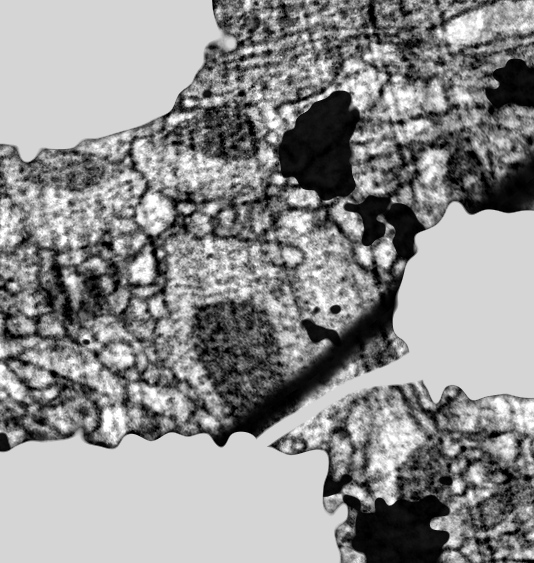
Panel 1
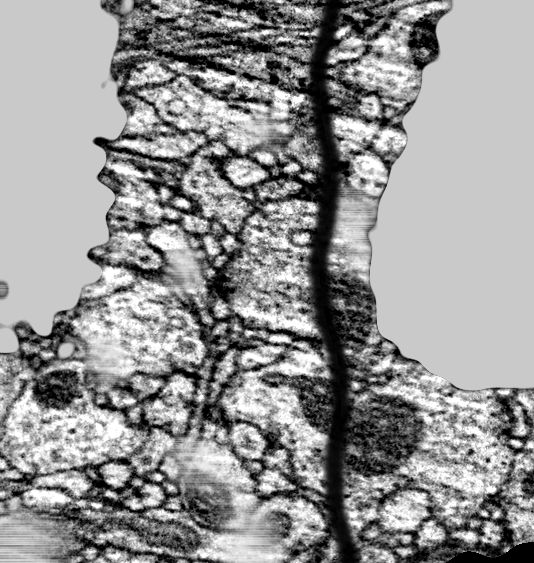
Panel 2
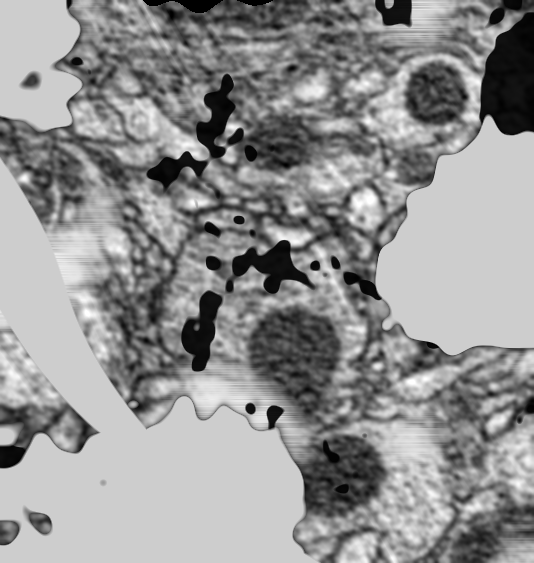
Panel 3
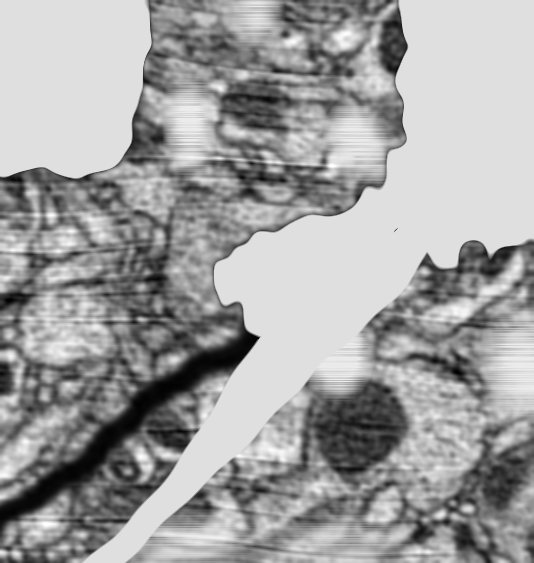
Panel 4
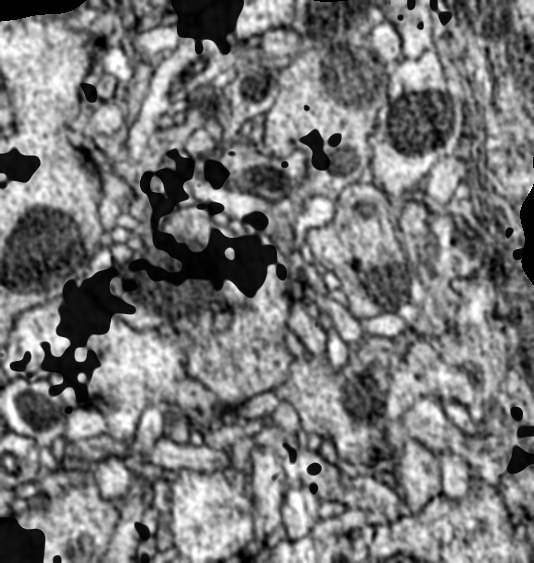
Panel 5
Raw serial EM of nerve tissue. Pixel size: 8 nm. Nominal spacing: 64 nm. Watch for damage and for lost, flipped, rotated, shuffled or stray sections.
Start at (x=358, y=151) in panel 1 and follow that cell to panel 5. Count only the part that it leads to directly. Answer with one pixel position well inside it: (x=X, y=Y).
(x=336, y=351)

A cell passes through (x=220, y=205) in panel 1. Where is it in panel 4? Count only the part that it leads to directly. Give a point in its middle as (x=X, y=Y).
(x=274, y=163)

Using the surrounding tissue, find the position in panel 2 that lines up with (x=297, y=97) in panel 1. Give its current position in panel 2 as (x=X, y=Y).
(x=245, y=96)

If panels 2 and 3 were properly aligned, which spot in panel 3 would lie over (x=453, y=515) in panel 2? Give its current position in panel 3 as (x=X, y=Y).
(x=397, y=561)

